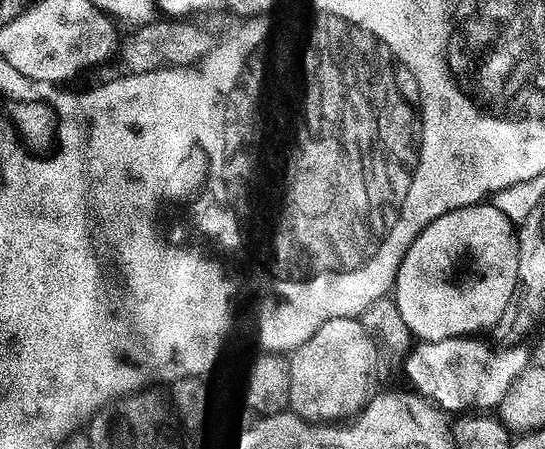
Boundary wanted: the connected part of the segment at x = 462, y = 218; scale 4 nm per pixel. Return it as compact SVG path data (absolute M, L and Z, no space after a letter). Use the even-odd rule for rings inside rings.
M481 202L479 204L471 204L470 206L462 206L458 210L450 210L446 214L442 214L442 218L436 218L434 222L427 224L418 234L418 238L414 238L410 250L406 250L406 258L402 258L402 266L398 266L398 274L396 275L394 285L394 299L399 313L402 314L402 319L406 322L406 326L409 327L413 337L420 342L425 340L445 340L446 338L454 338L455 336L484 334L487 328L494 327L503 318L504 311L508 307L510 307L509 309L513 307L514 297L517 295L520 282L518 278L519 253L520 237L517 225L510 218L506 218L506 214L502 214L502 210L498 210L495 203L492 202Z

